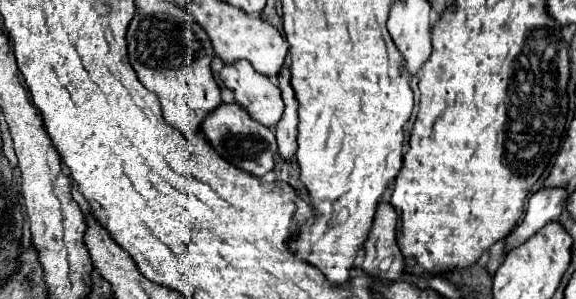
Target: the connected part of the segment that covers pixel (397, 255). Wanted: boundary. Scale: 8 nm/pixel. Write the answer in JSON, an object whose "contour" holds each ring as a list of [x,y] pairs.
{"contour":[[[389,201],[377,205],[377,215],[373,219],[371,233],[365,241],[365,257],[361,269],[373,279],[401,279],[403,275],[403,255],[397,247],[397,213]]]}

